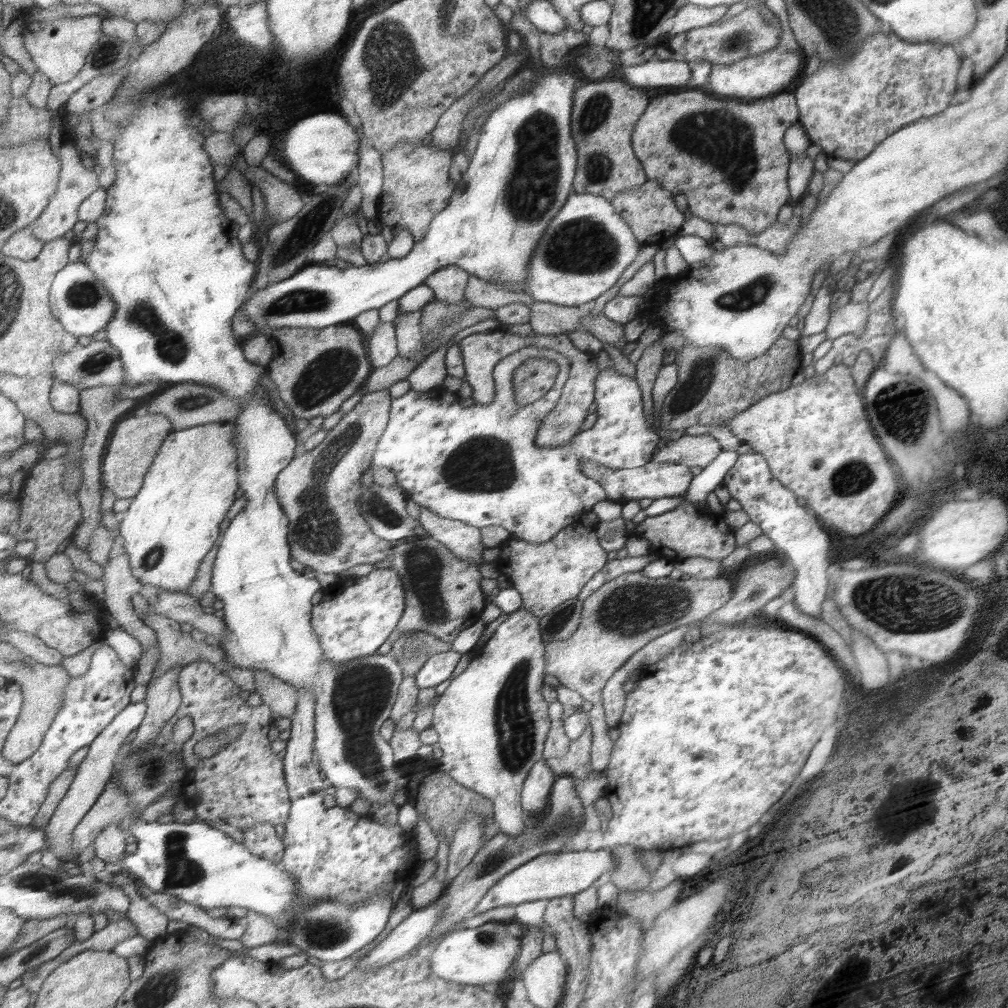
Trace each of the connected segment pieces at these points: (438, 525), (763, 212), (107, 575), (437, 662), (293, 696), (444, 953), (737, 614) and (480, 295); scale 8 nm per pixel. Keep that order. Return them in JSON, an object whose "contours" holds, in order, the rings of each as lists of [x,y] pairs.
{"contours":[[[[421,506],[419,520],[421,526],[425,526],[425,530],[429,532],[429,536],[443,542],[459,558],[469,558],[485,564],[483,548],[487,546],[483,540],[483,528],[475,528],[461,520],[445,518],[427,506]]],[[[697,90],[665,94],[653,98],[643,120],[635,128],[635,142],[639,160],[645,164],[649,180],[661,184],[673,196],[683,192],[687,196],[689,212],[711,224],[741,224],[751,234],[761,234],[777,220],[777,212],[789,202],[787,172],[791,154],[783,144],[785,130],[799,122],[799,108],[795,94],[783,90],[775,96],[759,98],[749,104],[715,100]]],[[[127,552],[111,558],[111,562],[107,564],[107,568],[103,568],[103,578],[101,578],[101,582],[103,582],[103,588],[105,588],[105,598],[103,598],[103,602],[105,602],[107,612],[117,620],[117,624],[119,624],[123,630],[127,630],[129,634],[133,634],[133,636],[143,644],[143,648],[145,648],[143,660],[153,658],[153,660],[159,662],[159,664],[157,664],[157,668],[159,668],[159,666],[161,666],[161,660],[163,660],[161,644],[159,644],[159,632],[157,632],[155,628],[151,628],[141,616],[137,616],[137,612],[135,612],[135,608],[133,608],[131,598],[143,590],[143,584],[139,582],[139,578],[135,578],[135,572],[133,572],[133,566],[131,566],[131,558],[129,558]]],[[[449,650],[449,652],[433,656],[417,674],[417,684],[421,688],[435,688],[445,680],[453,680],[461,664],[461,658],[463,654],[457,650]]],[[[251,668],[255,670],[257,680],[257,692],[265,696],[265,704],[273,706],[275,716],[281,718],[295,718],[295,712],[299,708],[299,688],[285,678],[279,678],[277,674],[271,674],[271,670],[265,668]]],[[[489,922],[485,926],[479,928],[465,928],[465,930],[457,930],[447,934],[437,948],[433,950],[433,954],[429,954],[431,962],[433,962],[433,972],[445,980],[457,982],[457,984],[473,984],[473,986],[481,986],[487,982],[501,982],[505,978],[509,978],[509,970],[513,968],[513,964],[517,962],[517,958],[521,956],[523,950],[523,936],[513,936],[507,932],[507,926],[503,922]]],[[[773,558],[773,560],[767,560],[767,562],[761,562],[761,564],[753,564],[753,566],[747,566],[739,576],[737,576],[737,584],[731,592],[731,600],[725,602],[725,606],[717,608],[717,612],[713,612],[711,620],[715,620],[717,626],[735,626],[737,622],[745,620],[747,616],[755,616],[763,610],[763,606],[777,598],[785,588],[789,588],[795,580],[795,570],[793,568],[785,568],[783,566],[783,560],[781,558]]],[[[469,276],[469,282],[467,282],[467,288],[465,288],[465,302],[471,306],[471,308],[489,308],[489,310],[497,310],[497,308],[503,308],[503,306],[509,306],[509,304],[527,304],[531,306],[535,300],[521,292],[521,290],[497,290],[495,286],[491,284],[485,284],[485,280],[477,278],[477,276]]]]}

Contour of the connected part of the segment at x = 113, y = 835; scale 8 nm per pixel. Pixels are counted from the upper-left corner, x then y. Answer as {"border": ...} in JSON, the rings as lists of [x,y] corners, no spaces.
{"border":[[[119,822],[109,824],[95,842],[95,856],[107,862],[107,866],[117,866],[121,856],[125,856],[127,838],[129,838],[129,832],[121,830]]]}

